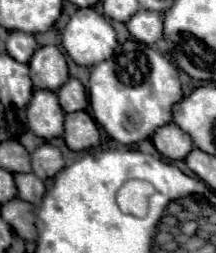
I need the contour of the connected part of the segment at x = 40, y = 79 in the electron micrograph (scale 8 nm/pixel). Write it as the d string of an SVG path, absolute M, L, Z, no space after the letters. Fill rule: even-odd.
M54 45L36 49L28 65L30 65L30 79L36 89L58 91L68 79L66 59Z

